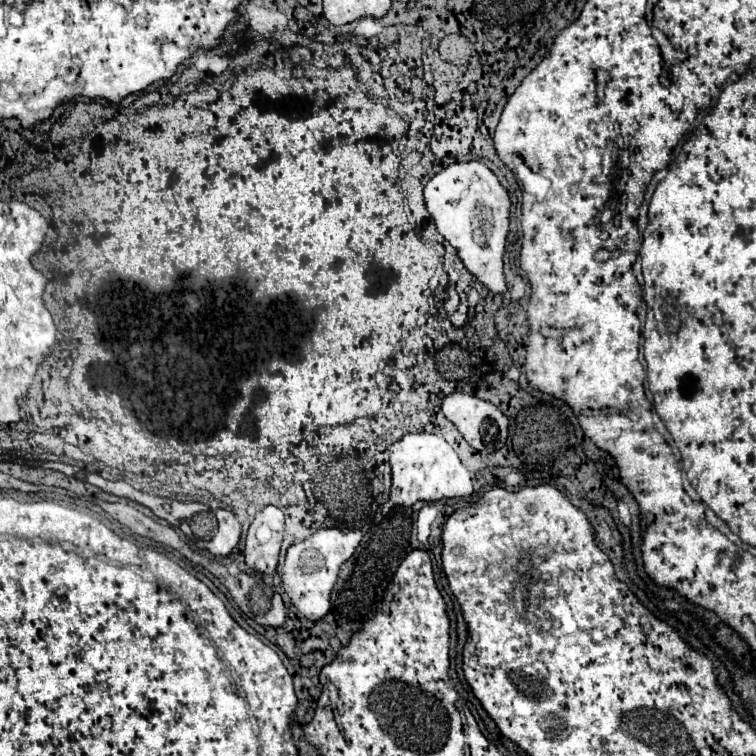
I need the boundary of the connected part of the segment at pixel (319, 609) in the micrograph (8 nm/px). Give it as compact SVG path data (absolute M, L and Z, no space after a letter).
M322 528L310 538L292 544L282 570L282 586L292 604L312 622L318 622L330 612L330 592L338 580L340 566L356 552L356 530Z

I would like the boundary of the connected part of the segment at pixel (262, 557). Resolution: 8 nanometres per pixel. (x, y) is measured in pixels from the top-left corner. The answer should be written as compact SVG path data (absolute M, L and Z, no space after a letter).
M276 506L260 510L250 524L244 558L246 564L258 572L274 574L278 566L278 554L284 534L284 514Z

